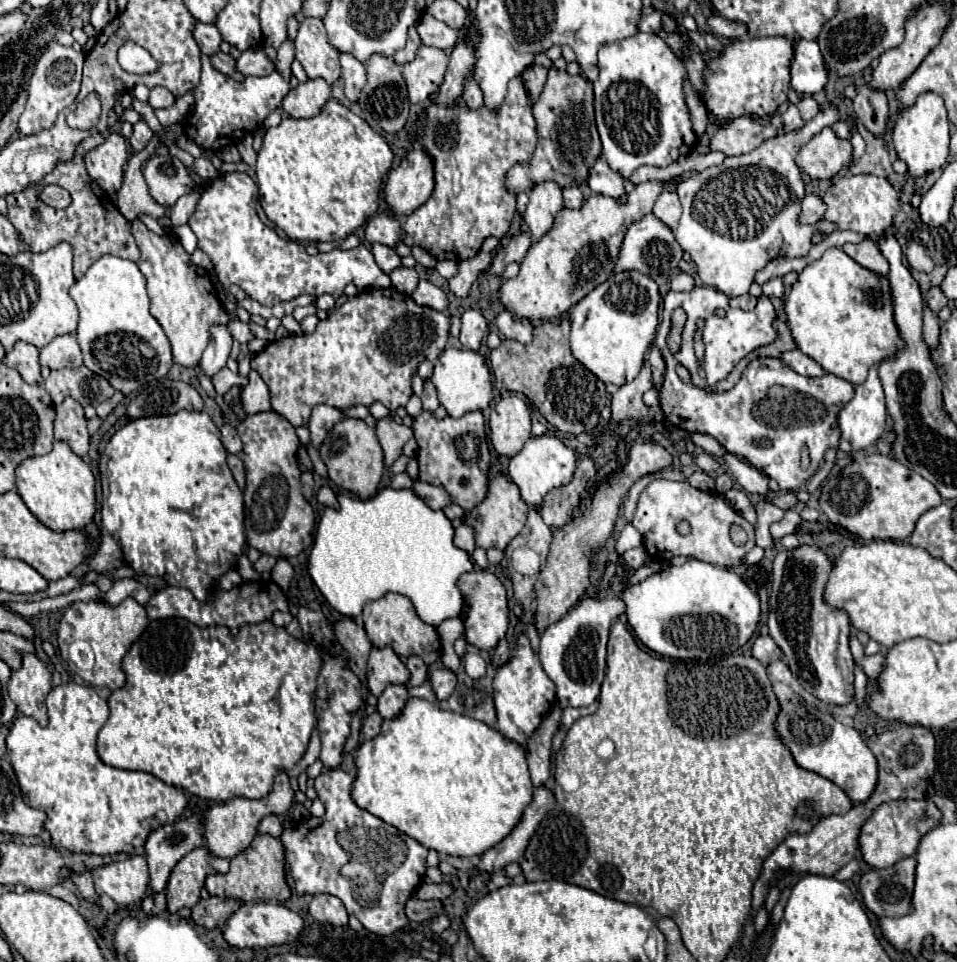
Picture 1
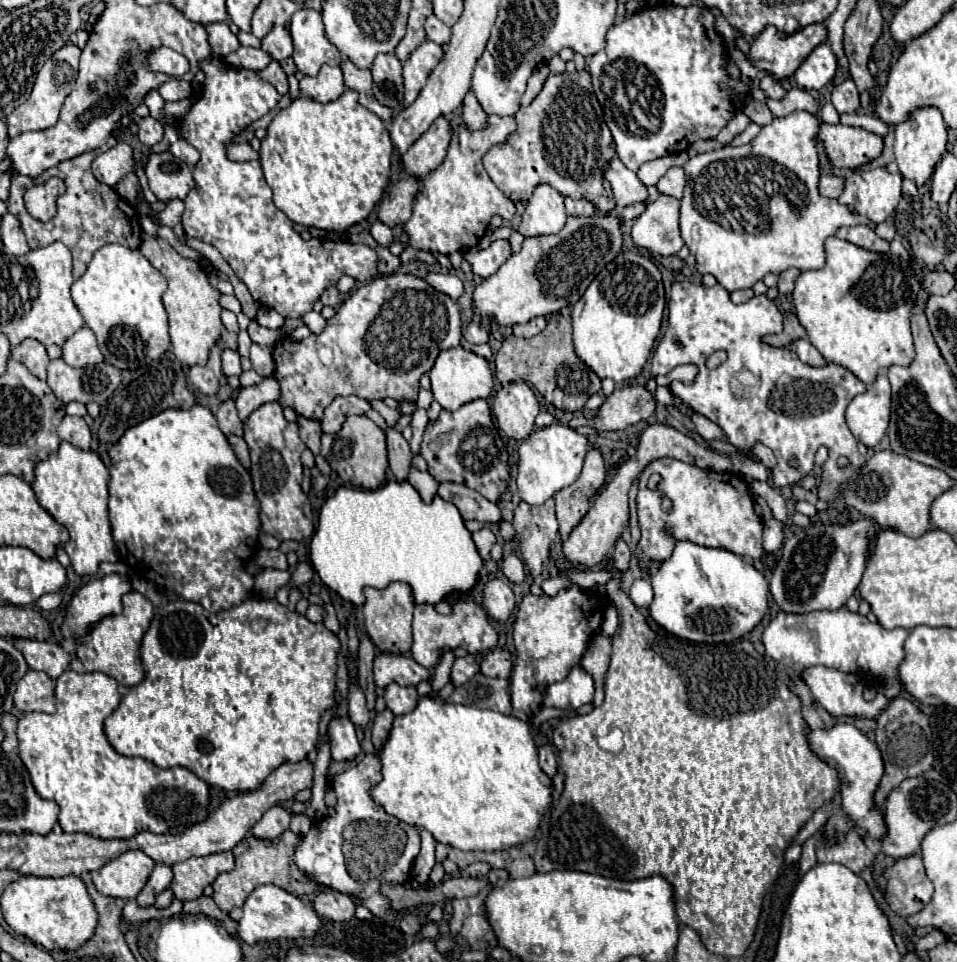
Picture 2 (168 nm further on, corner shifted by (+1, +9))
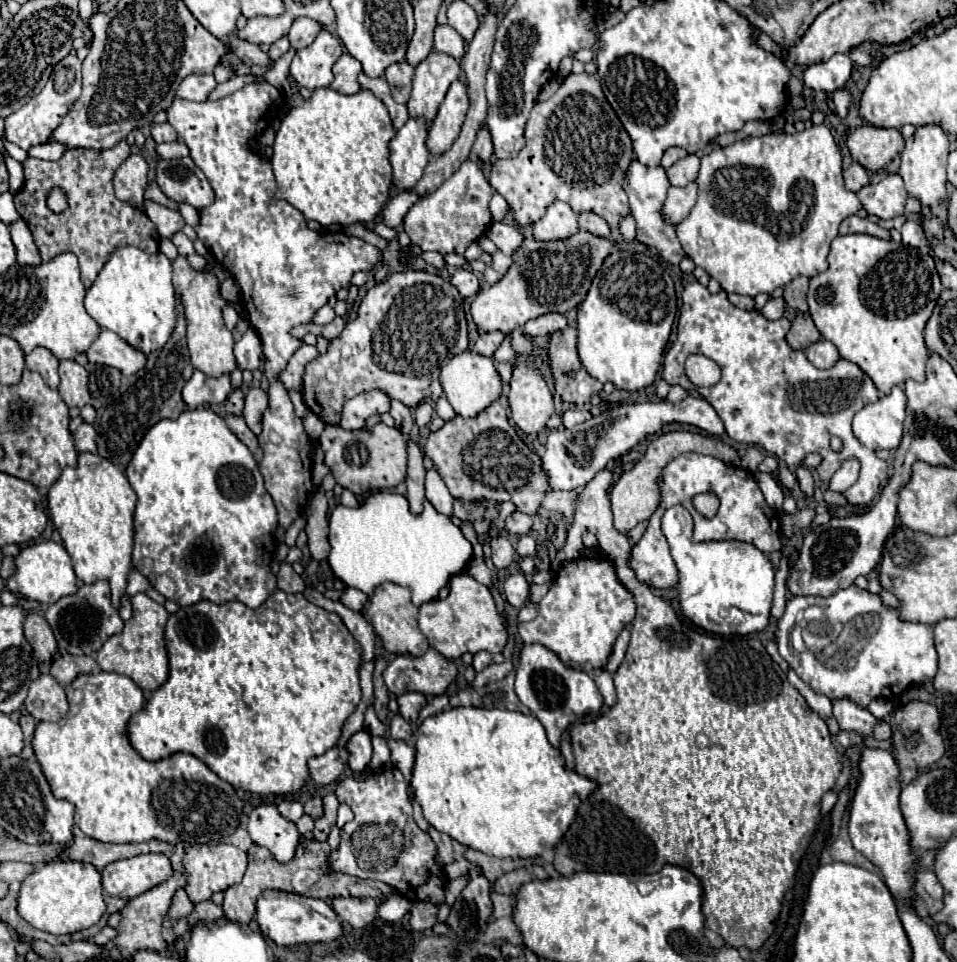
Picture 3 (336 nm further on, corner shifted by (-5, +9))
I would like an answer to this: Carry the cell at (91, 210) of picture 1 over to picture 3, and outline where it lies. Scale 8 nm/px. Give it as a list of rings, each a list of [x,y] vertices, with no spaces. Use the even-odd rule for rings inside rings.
[[[122,140],[120,144],[104,152],[70,148],[60,160],[54,162],[28,158],[24,162],[24,186],[18,194],[14,194],[16,210],[26,220],[34,242],[40,248],[40,254],[42,246],[48,250],[48,256],[42,256],[42,260],[52,260],[62,252],[76,254],[86,288],[94,284],[98,272],[102,270],[102,264],[106,264],[110,252],[114,252],[116,248],[138,246],[148,254],[156,254],[160,250],[152,220],[144,212],[126,202],[120,202],[114,196],[112,178],[126,156],[130,156],[130,146],[126,144],[126,140]],[[52,188],[60,188],[68,200],[68,208],[60,214],[52,212],[46,206],[46,198]]]

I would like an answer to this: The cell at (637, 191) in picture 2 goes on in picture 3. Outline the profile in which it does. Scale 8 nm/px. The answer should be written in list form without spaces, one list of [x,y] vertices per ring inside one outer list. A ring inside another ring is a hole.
[[[632,160],[628,168],[628,178],[626,178],[626,194],[630,198],[630,214],[636,218],[636,240],[654,246],[664,260],[670,264],[678,264],[684,258],[684,250],[676,238],[674,226],[670,226],[664,216],[662,216],[662,204],[666,200],[666,192],[670,188],[670,182],[666,178],[666,170],[662,166],[644,166],[638,160]]]

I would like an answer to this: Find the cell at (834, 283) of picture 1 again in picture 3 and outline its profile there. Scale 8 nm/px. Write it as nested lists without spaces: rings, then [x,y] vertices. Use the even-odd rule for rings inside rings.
[[[846,234],[834,238],[828,262],[830,266],[826,272],[810,278],[808,290],[810,314],[822,338],[830,340],[840,350],[842,358],[858,364],[874,380],[882,394],[906,380],[926,380],[926,360],[930,352],[924,344],[924,326],[940,296],[940,276],[934,268],[934,258],[894,240],[882,240],[866,234]]]

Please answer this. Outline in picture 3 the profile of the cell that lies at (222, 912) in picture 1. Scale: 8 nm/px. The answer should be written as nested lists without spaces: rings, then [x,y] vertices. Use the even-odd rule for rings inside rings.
[[[206,900],[206,902],[200,902],[200,904],[194,906],[194,912],[186,918],[186,922],[188,922],[190,926],[194,926],[194,924],[198,924],[198,922],[214,922],[214,920],[220,920],[222,916],[224,916],[222,908],[216,906],[214,902]]]

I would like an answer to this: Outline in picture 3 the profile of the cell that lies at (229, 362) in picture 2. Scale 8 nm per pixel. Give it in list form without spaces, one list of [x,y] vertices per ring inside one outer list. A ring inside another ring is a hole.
[[[248,328],[246,334],[242,334],[242,338],[236,342],[234,356],[236,356],[236,362],[238,362],[240,370],[262,368],[262,358],[260,358],[262,346],[260,346],[260,338],[258,338],[254,328]]]

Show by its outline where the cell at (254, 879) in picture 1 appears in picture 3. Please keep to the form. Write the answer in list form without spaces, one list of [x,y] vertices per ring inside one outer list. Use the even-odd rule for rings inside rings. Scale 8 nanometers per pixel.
[[[304,840],[298,846],[296,856],[288,864],[280,864],[278,860],[272,858],[272,854],[266,848],[252,846],[248,850],[248,870],[244,874],[244,880],[240,884],[236,884],[236,886],[230,886],[224,892],[222,908],[224,908],[226,918],[230,922],[238,922],[238,924],[252,922],[252,918],[256,914],[256,900],[266,888],[294,892],[294,894],[320,898],[320,900],[330,900],[330,898],[338,898],[338,896],[360,896],[360,898],[386,896],[386,898],[390,898],[394,894],[394,888],[390,888],[384,882],[362,880],[362,878],[356,878],[356,876],[346,876],[342,872],[328,872],[328,856],[330,856],[330,852],[332,852],[332,848],[328,846],[328,842]]]

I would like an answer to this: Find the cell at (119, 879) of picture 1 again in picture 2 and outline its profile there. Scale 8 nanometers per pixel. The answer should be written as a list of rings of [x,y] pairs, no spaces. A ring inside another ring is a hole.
[[[130,850],[104,864],[100,870],[94,870],[92,882],[104,896],[130,900],[136,898],[138,892],[144,888],[152,868],[152,858],[148,858],[142,850]]]

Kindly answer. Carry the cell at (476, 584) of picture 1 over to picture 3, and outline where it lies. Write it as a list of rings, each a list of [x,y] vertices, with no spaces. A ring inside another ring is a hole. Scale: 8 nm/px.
[[[514,574],[514,576],[508,576],[506,582],[504,582],[504,598],[520,608],[522,604],[526,604],[528,600],[528,590],[530,590],[530,584],[526,580],[524,574]]]

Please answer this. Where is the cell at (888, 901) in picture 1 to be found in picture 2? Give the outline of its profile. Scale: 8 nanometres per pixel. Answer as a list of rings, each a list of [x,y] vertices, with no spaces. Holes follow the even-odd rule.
[[[920,854],[896,860],[892,866],[884,868],[884,878],[884,898],[890,908],[900,916],[916,914],[932,898],[934,886],[924,872]]]

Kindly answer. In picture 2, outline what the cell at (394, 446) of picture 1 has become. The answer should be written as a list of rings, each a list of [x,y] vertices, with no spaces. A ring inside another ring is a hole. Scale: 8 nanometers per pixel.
[[[396,428],[386,430],[386,446],[388,446],[388,464],[394,472],[396,480],[406,480],[408,468],[412,462],[412,454],[408,448],[408,442],[402,438],[402,434]]]

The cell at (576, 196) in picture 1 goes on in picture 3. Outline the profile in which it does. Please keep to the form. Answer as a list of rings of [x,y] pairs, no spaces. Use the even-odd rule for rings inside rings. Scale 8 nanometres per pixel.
[[[578,214],[578,222],[580,222],[580,230],[586,230],[594,236],[602,236],[602,238],[608,238],[610,236],[610,228],[606,224],[604,218],[596,216],[596,214]]]

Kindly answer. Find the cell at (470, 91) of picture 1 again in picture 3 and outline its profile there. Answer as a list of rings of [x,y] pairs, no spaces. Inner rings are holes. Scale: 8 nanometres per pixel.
[[[480,128],[478,136],[476,136],[476,142],[474,142],[474,154],[476,158],[482,162],[482,164],[490,164],[494,160],[494,152],[492,152],[492,140],[490,140],[490,134],[484,128]]]

